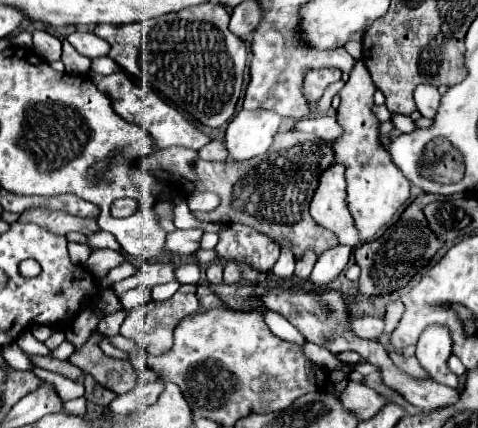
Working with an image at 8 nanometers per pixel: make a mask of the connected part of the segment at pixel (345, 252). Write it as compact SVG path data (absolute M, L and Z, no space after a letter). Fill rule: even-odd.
M338 245L330 251L326 251L314 265L314 271L310 275L310 283L314 287L320 287L320 289L326 289L348 265L350 259L350 253L353 248L345 245Z

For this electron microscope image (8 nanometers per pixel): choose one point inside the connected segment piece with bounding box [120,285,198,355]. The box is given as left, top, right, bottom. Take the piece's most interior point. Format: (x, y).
(150, 325)

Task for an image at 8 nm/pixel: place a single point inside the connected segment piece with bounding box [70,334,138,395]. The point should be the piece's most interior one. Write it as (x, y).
(118, 375)

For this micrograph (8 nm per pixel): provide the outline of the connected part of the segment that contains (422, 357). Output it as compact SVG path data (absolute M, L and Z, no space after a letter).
M428 327L416 345L416 359L426 369L432 381L458 389L458 377L448 369L450 331L446 327Z

